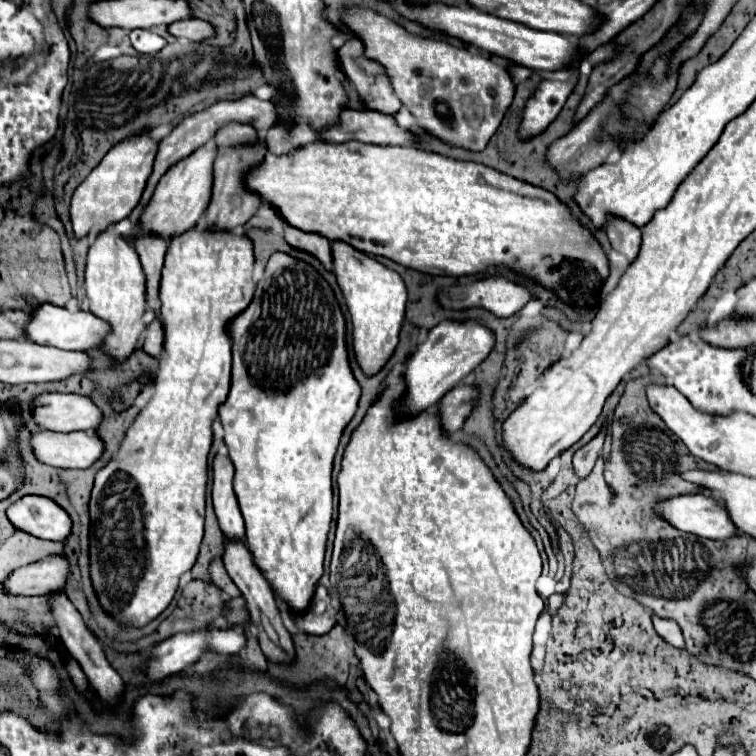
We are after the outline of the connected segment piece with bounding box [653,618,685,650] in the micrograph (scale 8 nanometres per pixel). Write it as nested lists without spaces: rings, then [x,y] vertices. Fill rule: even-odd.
[[[653,618],[653,626],[655,626],[655,630],[659,630],[659,636],[665,642],[671,642],[671,646],[681,648],[681,650],[685,648],[685,640],[683,640],[681,628],[675,622],[667,622],[667,620],[661,620],[661,618]]]

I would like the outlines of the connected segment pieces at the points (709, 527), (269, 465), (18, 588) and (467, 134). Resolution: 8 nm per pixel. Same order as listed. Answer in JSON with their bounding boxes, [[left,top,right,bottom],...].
[[653,492,737,540],[219,252,361,614],[5,556,69,596],[341,6,515,150]]

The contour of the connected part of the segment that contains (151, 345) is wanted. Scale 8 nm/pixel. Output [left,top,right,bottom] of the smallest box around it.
[143,320,163,358]

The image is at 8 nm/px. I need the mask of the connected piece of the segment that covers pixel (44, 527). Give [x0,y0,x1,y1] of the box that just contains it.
[5,496,71,540]

